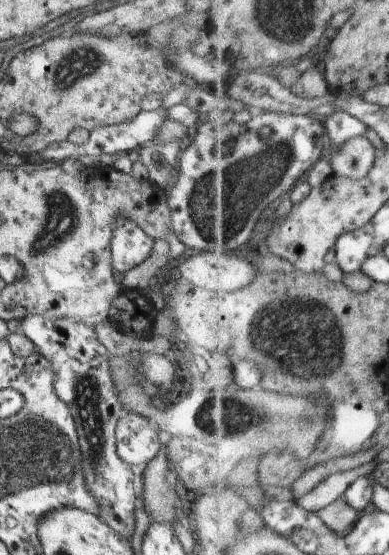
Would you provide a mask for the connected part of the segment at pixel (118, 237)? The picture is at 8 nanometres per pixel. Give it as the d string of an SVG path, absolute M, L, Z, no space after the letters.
M122 213L115 217L109 244L112 266L119 277L150 256L153 241L135 221Z

